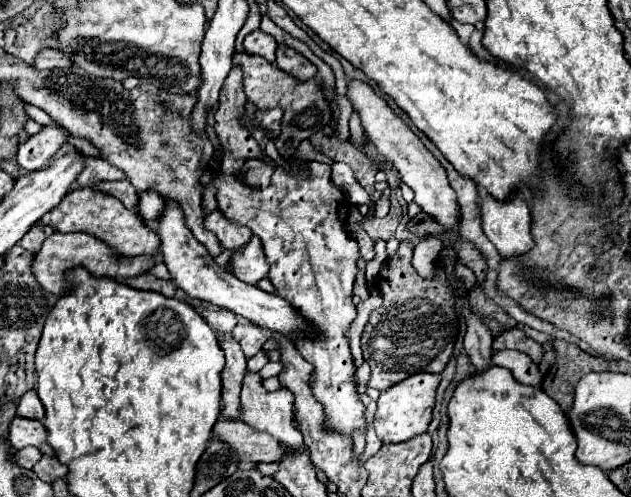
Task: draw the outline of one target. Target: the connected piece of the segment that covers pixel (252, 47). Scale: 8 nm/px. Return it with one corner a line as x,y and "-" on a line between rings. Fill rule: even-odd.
255,30
251,34
245,36
243,40
243,46
245,46
245,52
247,54
257,54
257,56
263,56
265,60
273,62
275,60
275,52
277,52
277,42
273,36
265,34
263,30

